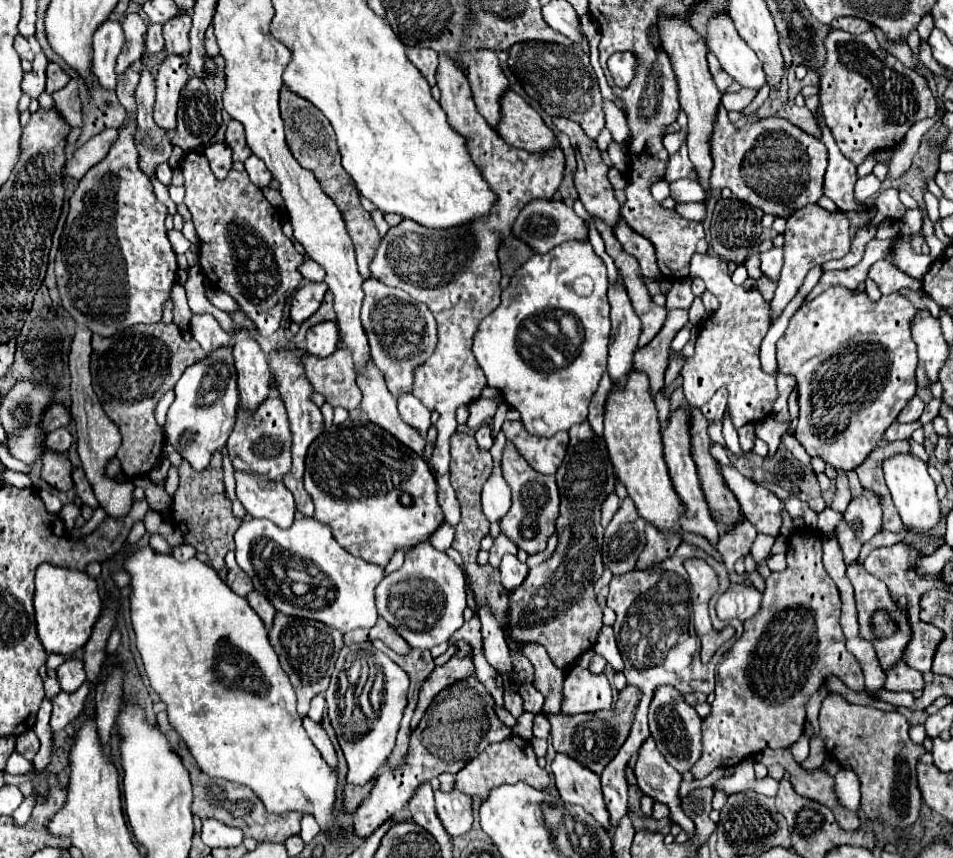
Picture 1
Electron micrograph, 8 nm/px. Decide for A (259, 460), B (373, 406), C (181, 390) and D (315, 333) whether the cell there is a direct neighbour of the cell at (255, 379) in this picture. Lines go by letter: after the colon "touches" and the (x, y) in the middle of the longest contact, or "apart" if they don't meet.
A: touches (258, 407)
B: apart
C: touches (236, 375)
D: apart

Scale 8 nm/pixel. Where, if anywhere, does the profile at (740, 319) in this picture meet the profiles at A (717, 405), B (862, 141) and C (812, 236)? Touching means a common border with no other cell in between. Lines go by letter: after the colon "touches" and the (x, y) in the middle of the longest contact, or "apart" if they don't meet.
A: touches (714, 394)
B: apart
C: touches (771, 313)

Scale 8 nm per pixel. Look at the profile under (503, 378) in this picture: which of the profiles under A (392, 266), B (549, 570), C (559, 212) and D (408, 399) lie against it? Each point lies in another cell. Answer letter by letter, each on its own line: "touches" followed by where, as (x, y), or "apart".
A: touches (472, 341)
B: touches (576, 424)
C: touches (561, 244)
D: apart

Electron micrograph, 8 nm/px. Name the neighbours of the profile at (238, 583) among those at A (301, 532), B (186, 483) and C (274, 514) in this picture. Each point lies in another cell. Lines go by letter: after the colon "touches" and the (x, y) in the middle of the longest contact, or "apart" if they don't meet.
A: touches (243, 570)
B: touches (226, 563)
C: apart

